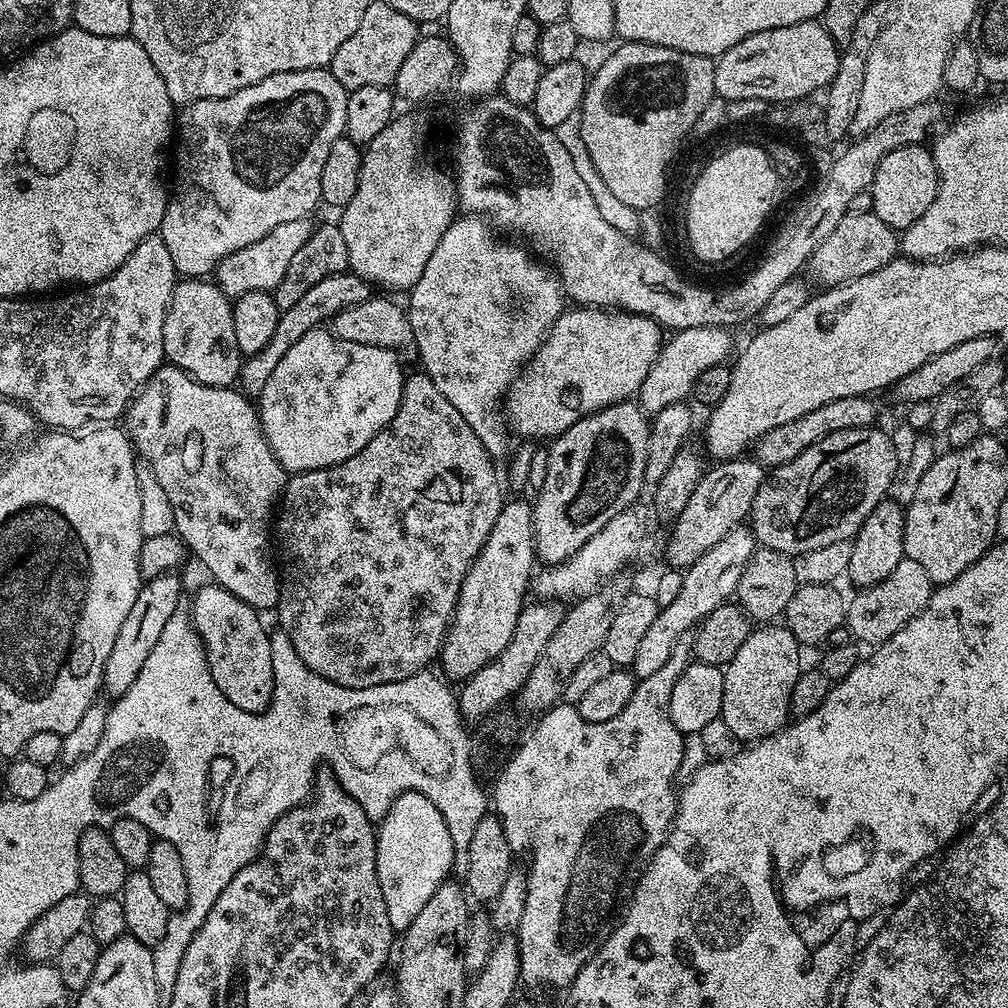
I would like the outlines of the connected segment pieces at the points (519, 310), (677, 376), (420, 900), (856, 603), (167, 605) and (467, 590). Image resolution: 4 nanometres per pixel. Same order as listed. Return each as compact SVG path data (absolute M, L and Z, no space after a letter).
M464 214L453 219L446 234L442 234L438 246L434 246L434 254L430 254L430 262L426 262L426 270L422 270L422 278L418 278L418 282L407 293L406 311L416 343L416 356L424 363L421 364L422 371L430 377L434 386L438 386L438 390L444 395L446 402L450 402L450 406L454 406L454 410L458 410L458 414L462 414L462 418L466 418L466 422L470 422L470 430L474 430L474 434L478 434L488 455L499 458L504 455L507 457L510 452L510 447L508 448L509 433L506 431L506 420L502 415L502 401L520 369L539 350L544 339L548 336L548 331L554 326L554 322L566 311L566 297L563 288L560 287L560 281L554 275L551 267L543 268L539 264L541 261L527 247L525 247L526 249L519 248L516 244L503 244L502 241L495 240L491 231L493 232L493 229L476 214Z
M698 326L697 328L682 328L675 333L672 341L665 343L655 359L654 366L644 379L638 393L641 407L647 413L661 412L666 406L687 401L693 395L693 389L699 382L699 375L712 366L718 366L733 355L732 336L727 327Z
M403 792L379 821L376 834L378 886L382 886L382 902L386 902L393 933L403 933L418 918L422 906L434 898L434 890L449 879L455 860L454 842L438 806L420 792Z
M902 559L898 566L894 566L894 570L890 570L886 578L882 578L882 582L859 589L855 593L857 596L847 601L846 626L861 645L882 645L891 636L898 634L898 630L902 630L906 622L913 620L928 605L933 591L934 585L930 574L926 574L926 570L918 566L918 562Z
M165 574L141 583L138 598L134 598L134 606L130 606L130 614L126 614L126 622L122 622L118 638L114 638L110 658L106 658L102 688L105 693L108 691L112 698L119 698L126 694L126 690L130 690L134 678L138 678L138 670L142 670L142 662L146 662L150 650L158 646L158 637L162 634L166 622L170 622L170 614L174 614L181 607L178 577L176 574Z
M512 500L509 504L507 501L458 594L456 613L452 615L438 657L438 664L444 667L443 675L449 681L467 680L506 650L506 642L510 642L510 634L514 634L514 626L518 626L518 614L525 606L524 595L528 592L528 579L535 564L538 564L538 557L532 529L532 504L524 500Z

